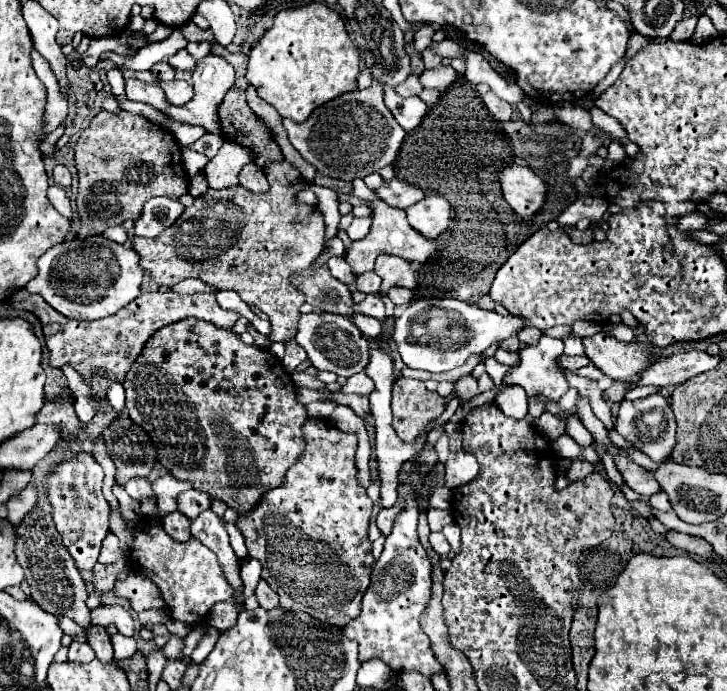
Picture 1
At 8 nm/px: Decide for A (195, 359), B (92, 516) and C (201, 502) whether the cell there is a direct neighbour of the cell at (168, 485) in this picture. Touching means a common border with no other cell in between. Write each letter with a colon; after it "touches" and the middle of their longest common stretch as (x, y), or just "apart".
A: touches (180, 479)
B: apart
C: touches (177, 496)

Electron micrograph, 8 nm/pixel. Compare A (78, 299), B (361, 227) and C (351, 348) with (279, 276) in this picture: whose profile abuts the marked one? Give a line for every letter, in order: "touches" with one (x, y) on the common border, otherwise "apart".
A: touches (139, 259)
B: apart
C: touches (297, 325)

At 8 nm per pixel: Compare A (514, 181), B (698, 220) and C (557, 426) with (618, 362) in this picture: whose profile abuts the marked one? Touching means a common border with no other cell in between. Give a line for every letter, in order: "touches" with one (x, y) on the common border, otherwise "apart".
A: apart
B: apart
C: apart

